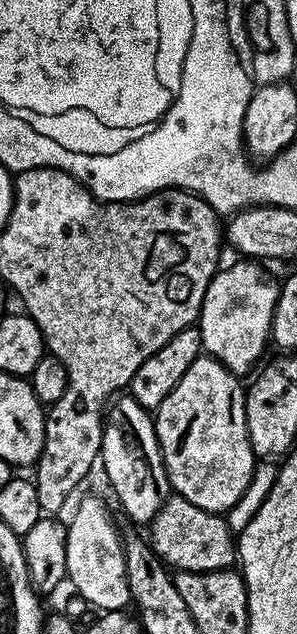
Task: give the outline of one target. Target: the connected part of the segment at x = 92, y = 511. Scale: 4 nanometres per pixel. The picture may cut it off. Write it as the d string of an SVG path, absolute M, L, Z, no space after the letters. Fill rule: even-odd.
M85 496L79 503L77 511L68 522L66 531L67 539L67 571L66 576L73 583L78 593L99 611L124 610L131 601L130 587L126 579L126 559L122 536L118 535L117 529L107 511L103 500L93 496Z

